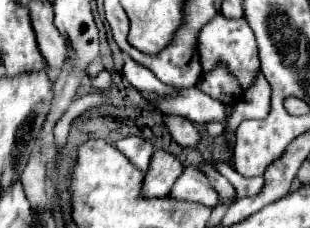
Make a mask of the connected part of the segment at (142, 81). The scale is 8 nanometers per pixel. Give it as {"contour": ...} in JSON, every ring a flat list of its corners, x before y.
{"contour":[[125,55,123,70,123,77,137,89,145,89,145,91,153,91,159,95,169,95,173,91,173,87,161,83,149,69,139,65,130,57]]}

